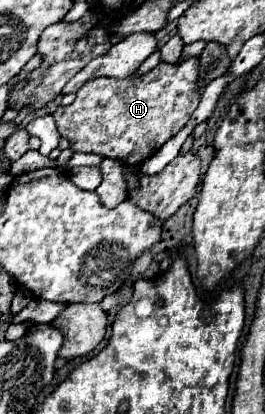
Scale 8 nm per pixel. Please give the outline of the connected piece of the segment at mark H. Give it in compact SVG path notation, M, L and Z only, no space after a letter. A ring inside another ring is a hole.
M188 58L178 64L160 62L150 72L142 76L128 76L122 80L100 76L88 80L78 92L76 100L70 106L60 106L52 116L56 120L58 132L62 138L70 140L70 148L74 152L92 152L102 158L120 160L124 166L140 166L146 162L160 146L164 146L172 136L176 136L190 120L192 112L200 102L200 86L198 86L198 58Z

